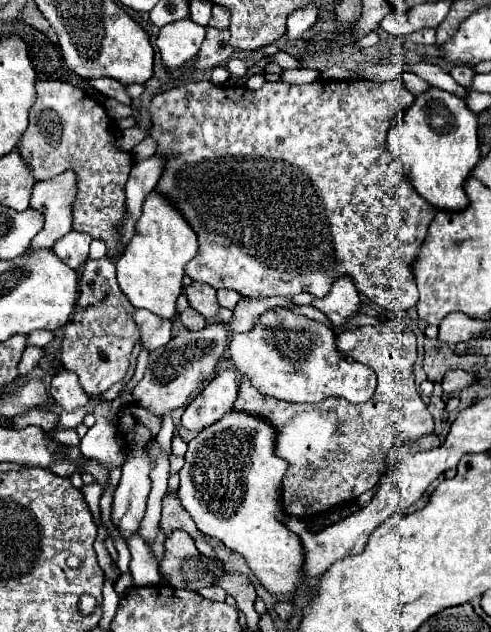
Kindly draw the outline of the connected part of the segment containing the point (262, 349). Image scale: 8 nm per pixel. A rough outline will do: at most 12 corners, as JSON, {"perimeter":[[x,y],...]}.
{"perimeter":[[266,311],[230,341],[270,397],[364,403],[376,373],[336,353],[330,327]]}

